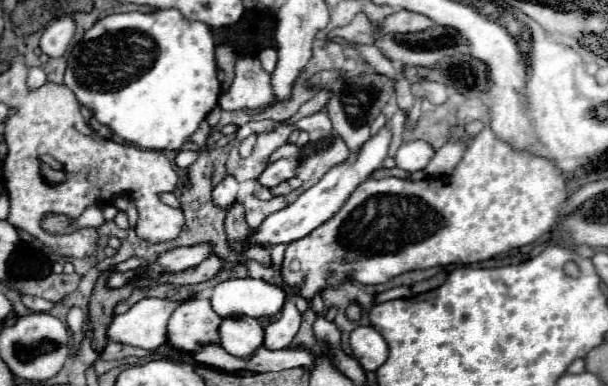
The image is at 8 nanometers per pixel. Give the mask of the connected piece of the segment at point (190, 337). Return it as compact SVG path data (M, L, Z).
M207 297L183 301L167 323L167 343L179 351L195 353L205 345L219 345L221 317L211 309Z

